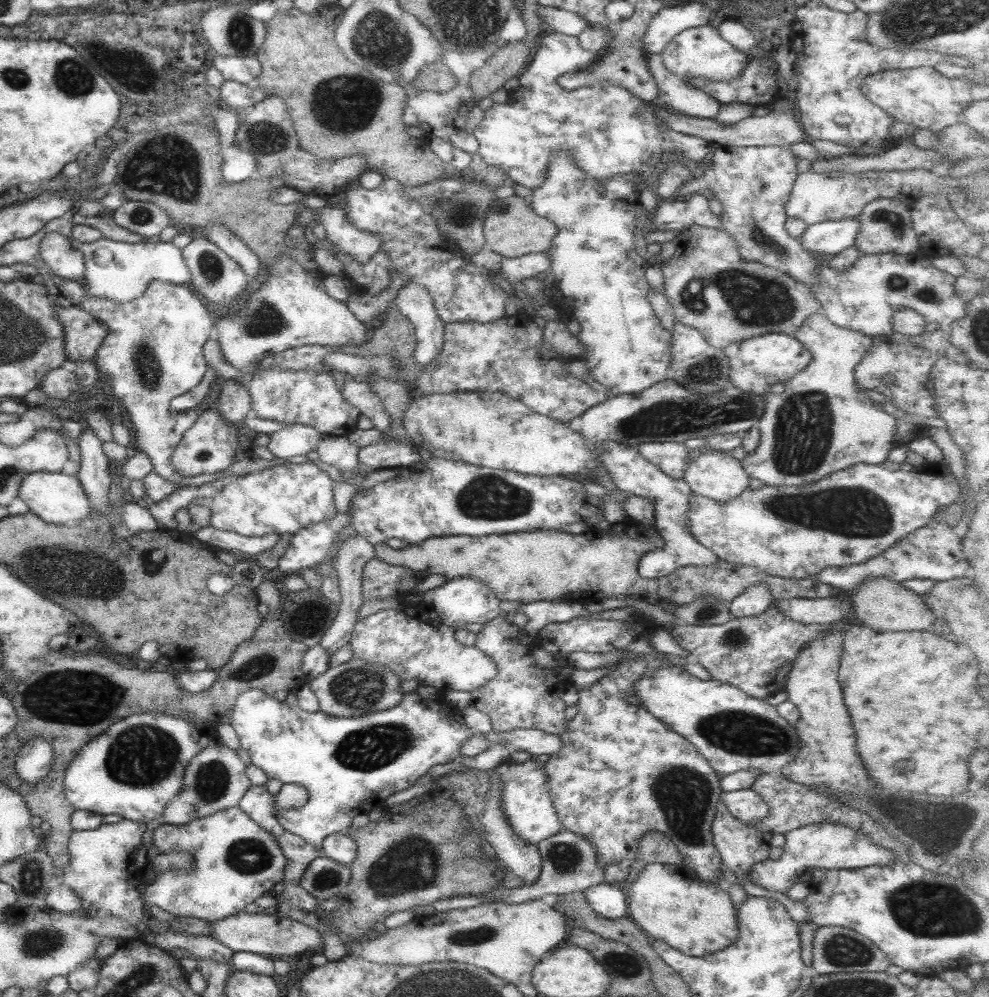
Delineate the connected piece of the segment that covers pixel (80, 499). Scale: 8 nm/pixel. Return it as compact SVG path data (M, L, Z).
M35 471L26 474L18 484L16 496L27 506L28 512L49 524L78 524L91 511L77 477L62 472Z

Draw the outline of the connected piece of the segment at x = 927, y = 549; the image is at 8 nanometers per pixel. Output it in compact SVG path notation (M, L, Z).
M933 516L925 526L910 532L905 538L898 540L881 554L859 564L824 568L817 572L813 578L823 584L828 584L838 595L843 595L845 592L852 591L854 586L863 579L881 577L898 583L909 579L941 582L966 576L969 570L969 563L961 552L960 538L953 533L947 524L935 520Z

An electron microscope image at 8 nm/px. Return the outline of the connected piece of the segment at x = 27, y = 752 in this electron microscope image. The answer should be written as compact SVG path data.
M29 740L14 758L14 773L27 784L43 780L50 771L53 752L45 740Z

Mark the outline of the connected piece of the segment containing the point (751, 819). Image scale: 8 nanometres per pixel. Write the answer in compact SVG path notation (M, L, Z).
M753 789L722 792L719 801L725 805L727 812L733 818L746 825L754 824L768 815L767 804L753 792Z

